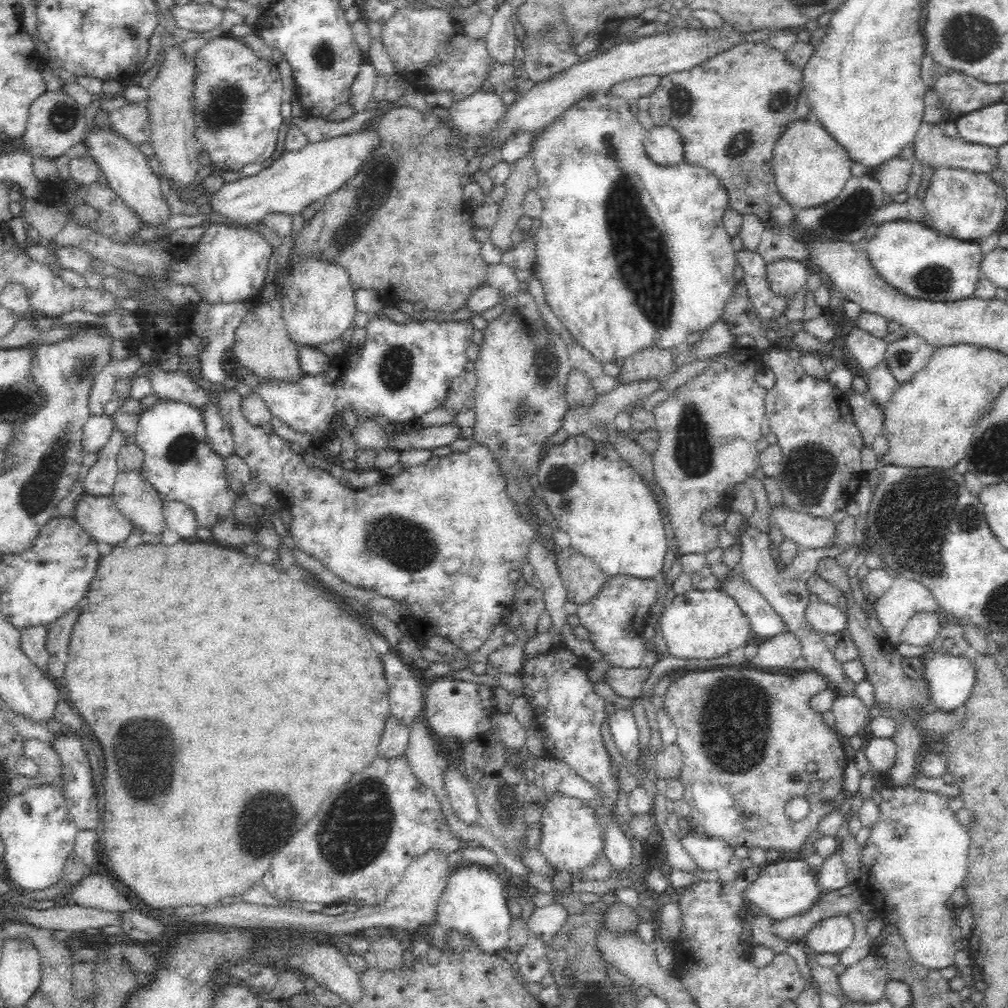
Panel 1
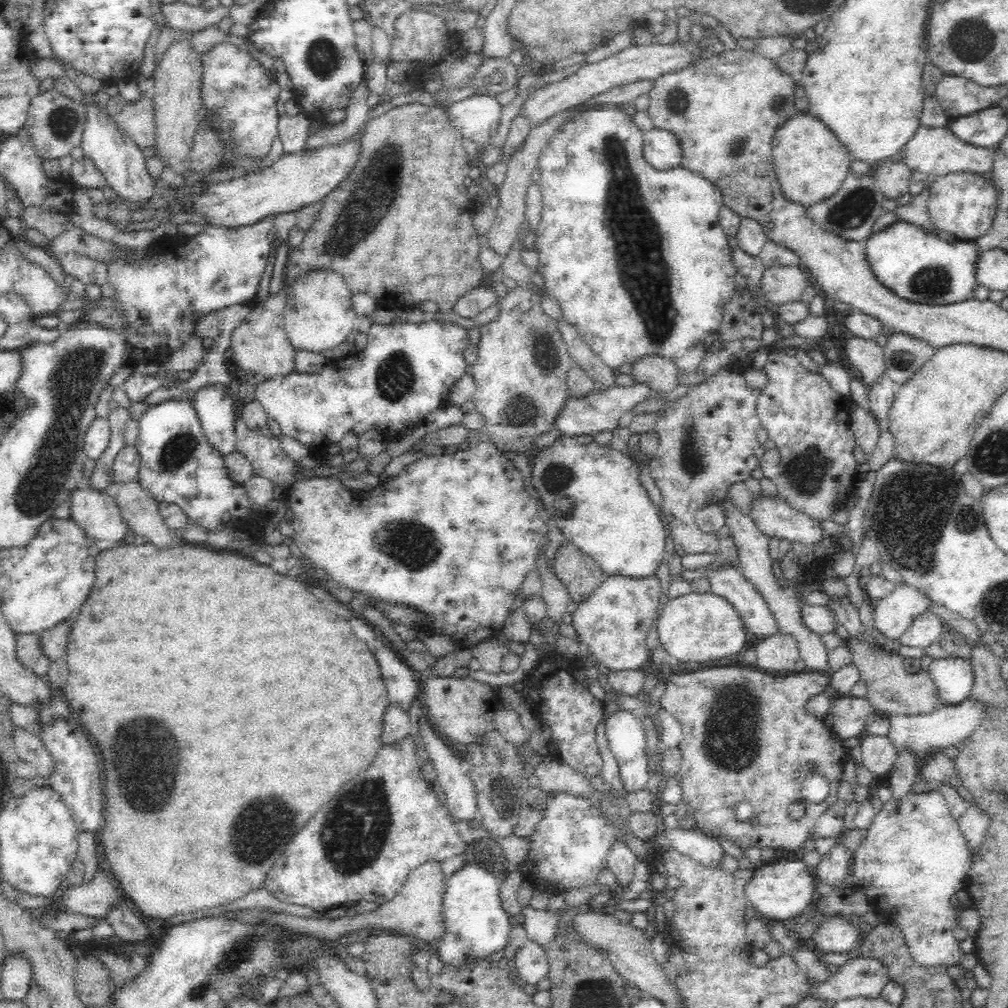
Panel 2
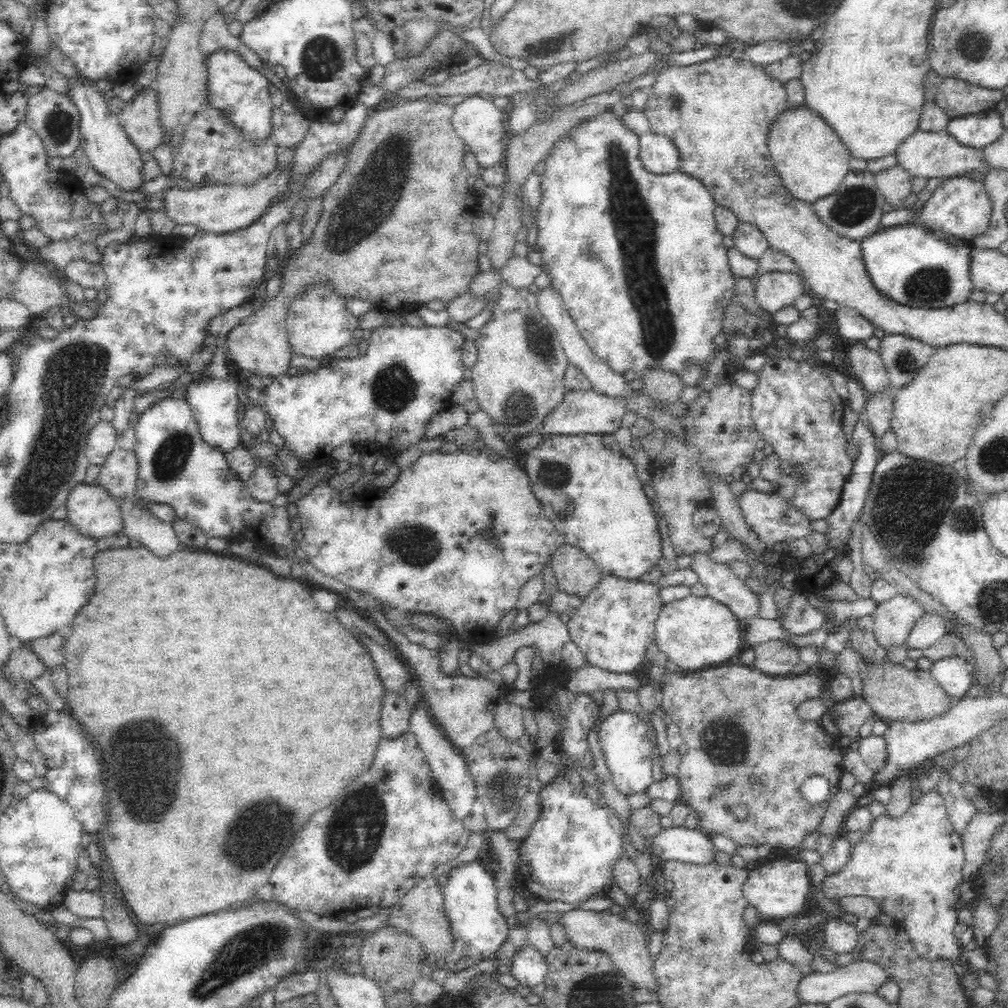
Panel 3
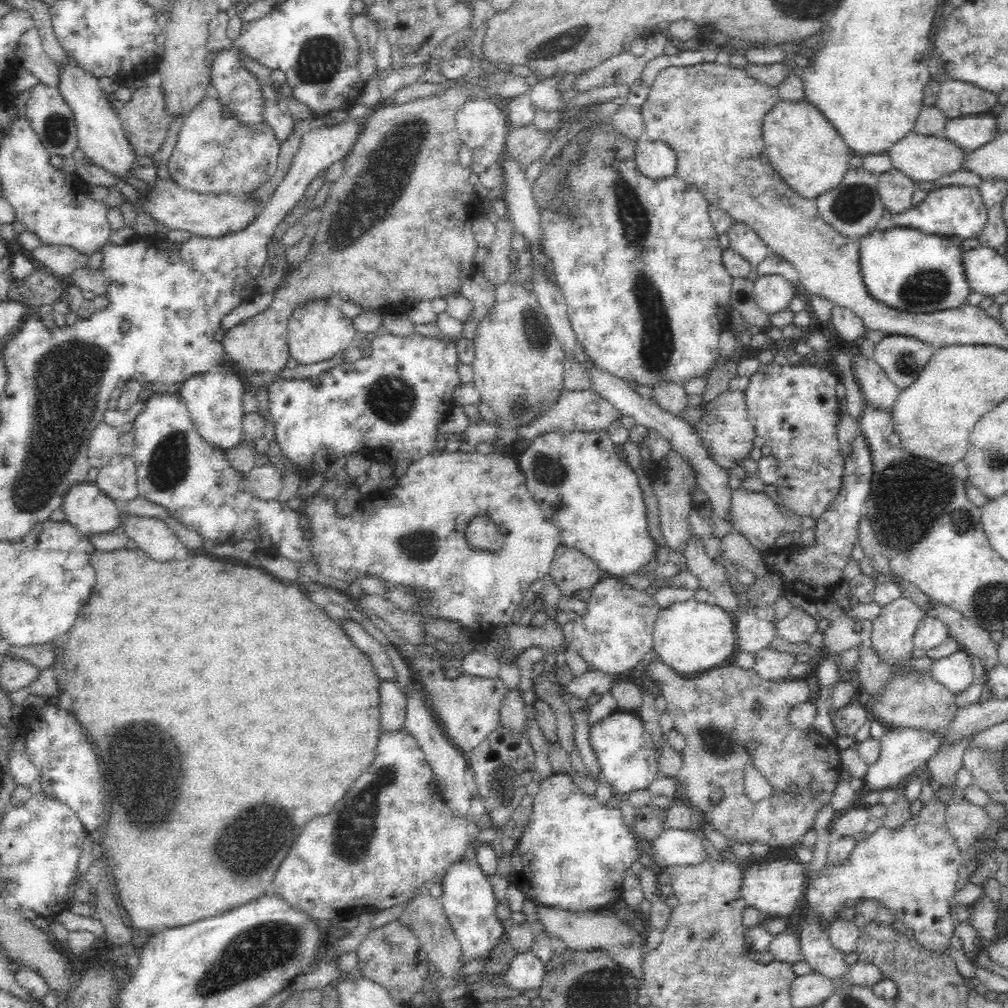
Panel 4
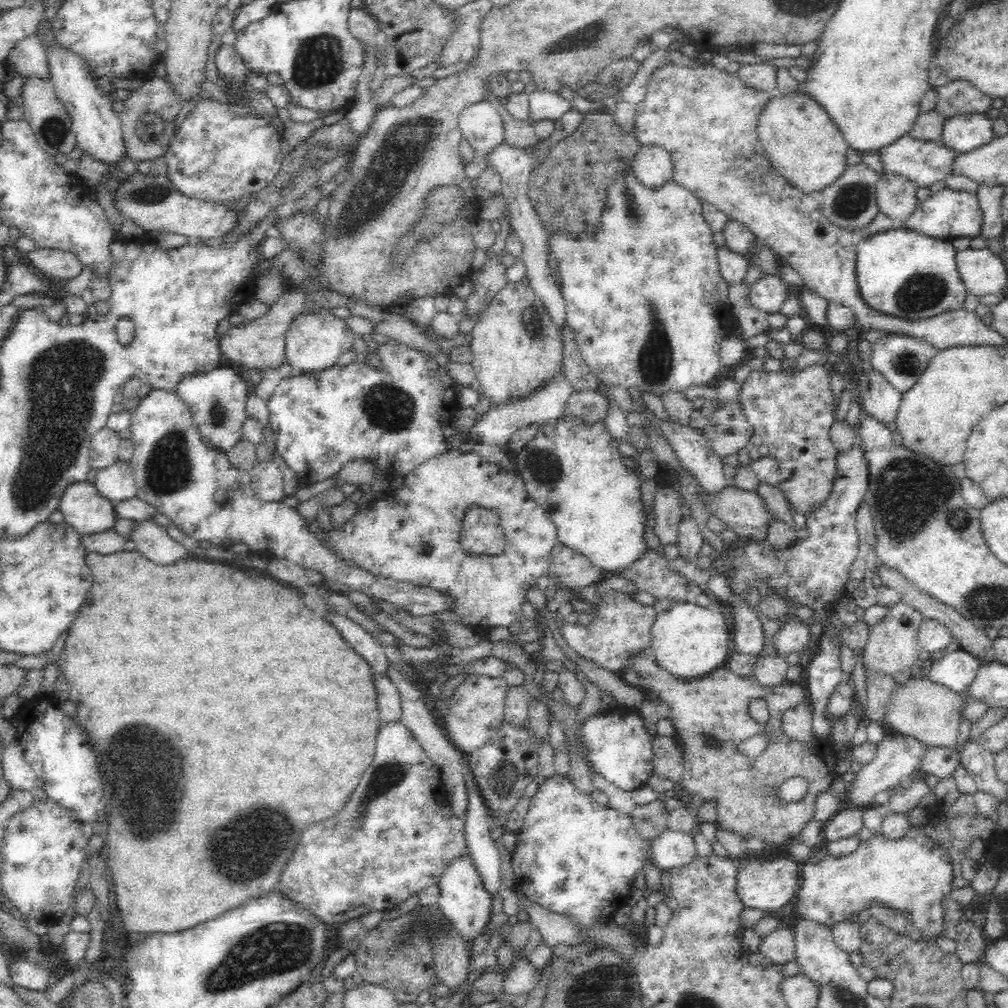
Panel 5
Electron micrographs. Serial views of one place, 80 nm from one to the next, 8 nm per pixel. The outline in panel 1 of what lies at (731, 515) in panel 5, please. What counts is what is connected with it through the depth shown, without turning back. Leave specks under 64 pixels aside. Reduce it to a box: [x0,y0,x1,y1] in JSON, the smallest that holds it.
[770,506,838,550]

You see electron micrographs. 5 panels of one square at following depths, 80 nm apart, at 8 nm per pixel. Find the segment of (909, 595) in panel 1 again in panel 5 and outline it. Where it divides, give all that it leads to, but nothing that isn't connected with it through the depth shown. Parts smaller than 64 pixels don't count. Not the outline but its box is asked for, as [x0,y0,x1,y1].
[862,600,925,676]

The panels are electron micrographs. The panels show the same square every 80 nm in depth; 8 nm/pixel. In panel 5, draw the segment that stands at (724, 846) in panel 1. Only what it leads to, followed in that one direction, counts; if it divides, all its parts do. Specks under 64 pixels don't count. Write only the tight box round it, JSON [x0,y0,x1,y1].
[650,829,698,872]

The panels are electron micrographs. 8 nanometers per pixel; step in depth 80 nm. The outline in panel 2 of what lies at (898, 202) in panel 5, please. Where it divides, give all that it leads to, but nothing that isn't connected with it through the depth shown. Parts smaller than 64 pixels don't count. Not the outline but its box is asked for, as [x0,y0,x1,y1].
[872,159,911,200]

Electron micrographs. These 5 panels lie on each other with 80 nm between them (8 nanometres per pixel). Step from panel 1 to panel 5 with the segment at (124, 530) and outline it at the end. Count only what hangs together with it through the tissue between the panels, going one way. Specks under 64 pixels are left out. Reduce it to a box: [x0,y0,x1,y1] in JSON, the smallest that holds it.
[58,481,118,536]

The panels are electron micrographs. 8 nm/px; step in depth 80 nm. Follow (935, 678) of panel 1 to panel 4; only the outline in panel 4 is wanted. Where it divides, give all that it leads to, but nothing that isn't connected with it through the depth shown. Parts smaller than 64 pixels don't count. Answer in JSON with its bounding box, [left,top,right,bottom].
[930,650,974,695]

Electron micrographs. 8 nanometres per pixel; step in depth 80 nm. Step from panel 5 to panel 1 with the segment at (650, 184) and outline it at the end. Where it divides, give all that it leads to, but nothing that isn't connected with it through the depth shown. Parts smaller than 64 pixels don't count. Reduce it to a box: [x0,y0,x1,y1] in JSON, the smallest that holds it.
[643,126,684,166]

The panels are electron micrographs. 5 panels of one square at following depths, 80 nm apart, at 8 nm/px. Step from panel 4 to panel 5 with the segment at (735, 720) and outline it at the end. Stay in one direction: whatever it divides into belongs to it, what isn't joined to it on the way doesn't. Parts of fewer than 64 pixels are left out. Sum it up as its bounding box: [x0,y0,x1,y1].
[632,653,840,846]

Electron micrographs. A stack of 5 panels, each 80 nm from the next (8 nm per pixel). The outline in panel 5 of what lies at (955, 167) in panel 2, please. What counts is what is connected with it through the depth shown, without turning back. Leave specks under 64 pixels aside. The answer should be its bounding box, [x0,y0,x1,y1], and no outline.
[879,134,960,187]

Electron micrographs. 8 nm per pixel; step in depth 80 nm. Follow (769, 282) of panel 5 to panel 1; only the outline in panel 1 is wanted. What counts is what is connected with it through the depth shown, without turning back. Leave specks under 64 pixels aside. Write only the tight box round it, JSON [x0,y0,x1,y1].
[766,258,809,295]

